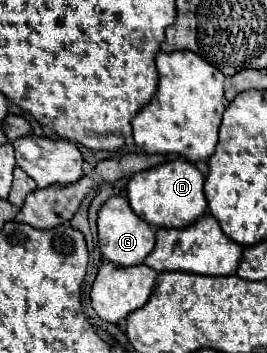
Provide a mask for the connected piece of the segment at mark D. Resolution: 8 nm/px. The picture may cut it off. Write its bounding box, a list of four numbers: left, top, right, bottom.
[127,159,207,227]

